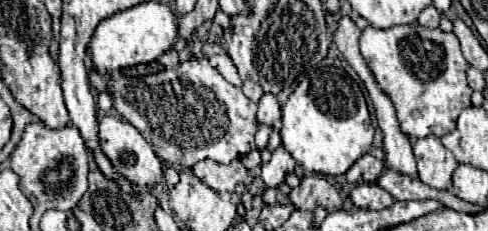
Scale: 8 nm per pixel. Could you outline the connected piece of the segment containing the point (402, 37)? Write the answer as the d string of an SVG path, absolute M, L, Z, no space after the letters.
M414 25L392 29L366 27L360 37L360 53L382 91L392 99L400 127L408 137L442 137L456 129L456 117L470 105L472 89L466 83L468 63L452 33Z

